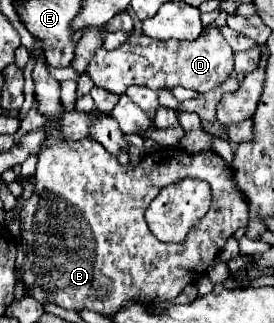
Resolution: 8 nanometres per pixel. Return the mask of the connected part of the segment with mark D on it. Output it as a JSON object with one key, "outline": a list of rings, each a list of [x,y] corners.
{"outline":[[[218,27],[202,31],[202,35],[194,41],[158,41],[144,33],[132,33],[128,41],[114,51],[107,51],[103,47],[100,51],[96,51],[86,71],[92,77],[94,85],[104,87],[118,95],[122,95],[130,85],[144,85],[150,87],[152,91],[182,85],[198,93],[206,93],[222,85],[226,79],[230,79],[234,71],[232,57],[234,53],[230,45],[224,41]]]}

